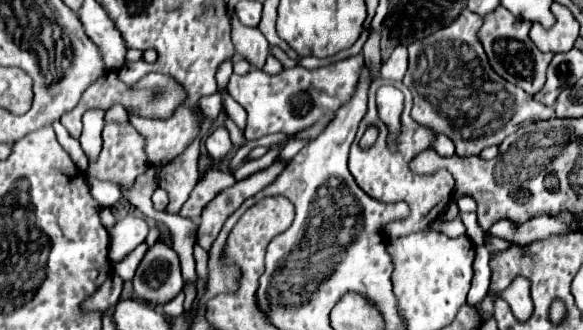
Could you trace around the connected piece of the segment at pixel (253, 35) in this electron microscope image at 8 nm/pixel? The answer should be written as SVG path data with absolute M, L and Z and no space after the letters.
M232 17L230 21L232 25L232 41L234 41L234 51L238 57L246 59L252 67L256 69L262 69L264 67L264 61L270 53L270 47L268 43L260 41L262 33L254 27L246 27L238 21L238 17Z

